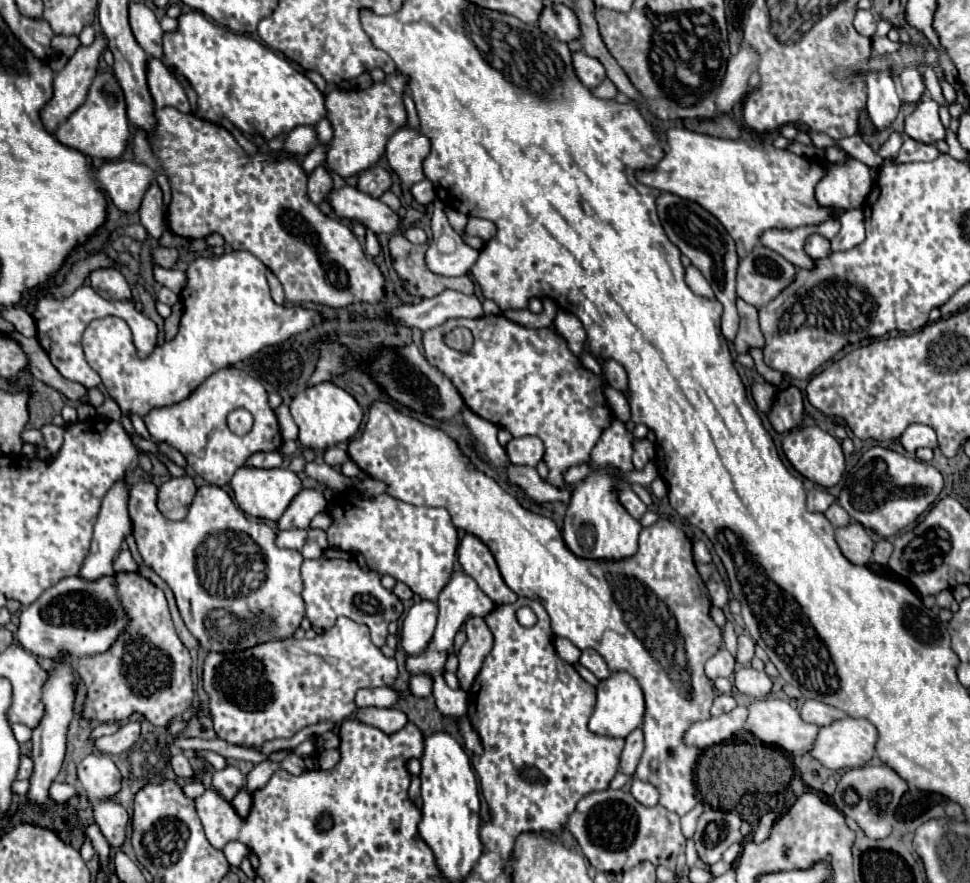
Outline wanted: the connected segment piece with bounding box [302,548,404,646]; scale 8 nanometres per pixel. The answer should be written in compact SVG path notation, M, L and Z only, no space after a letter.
M328 548L320 558L304 560L302 582L304 582L302 598L306 604L306 618L312 622L312 626L326 630L334 626L338 616L348 616L354 622L366 624L370 628L372 642L376 646L386 644L390 620L398 620L398 616L404 610L398 596L380 584L380 574L360 570L356 558L350 552Z

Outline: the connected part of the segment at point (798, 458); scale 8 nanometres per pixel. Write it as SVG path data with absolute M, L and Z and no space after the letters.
M818 426L812 428L800 428L800 430L792 430L784 436L782 440L782 450L786 454L786 458L790 460L790 464L808 480L812 480L814 484L820 484L824 488L832 488L836 486L844 474L844 454L840 448L840 442L836 438L832 438L828 432L820 430Z

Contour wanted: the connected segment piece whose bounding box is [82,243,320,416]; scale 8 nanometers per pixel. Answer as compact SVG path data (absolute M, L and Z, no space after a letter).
M227 243L224 245L222 256L198 256L186 270L186 288L180 294L180 302L184 306L184 314L180 320L180 330L172 342L166 342L164 346L156 346L154 352L146 358L140 360L136 356L136 348L132 344L130 328L122 318L116 316L106 316L100 320L94 320L86 332L84 332L84 354L88 364L100 374L102 384L106 386L108 394L118 402L122 414L126 416L128 412L136 412L144 416L150 408L156 406L168 406L174 402L184 400L200 382L204 382L212 372L234 366L240 360L246 360L254 356L260 348L280 344L288 340L290 336L310 328L314 322L320 322L320 316L314 314L312 310L304 308L286 308L278 306L272 296L266 279L266 266L252 256L246 250L232 252L233 249Z

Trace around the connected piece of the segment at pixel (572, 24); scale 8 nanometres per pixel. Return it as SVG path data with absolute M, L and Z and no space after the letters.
M550 4L550 6L546 6L542 10L538 26L540 26L542 32L546 32L554 40L570 42L570 40L580 38L578 18L564 4Z

